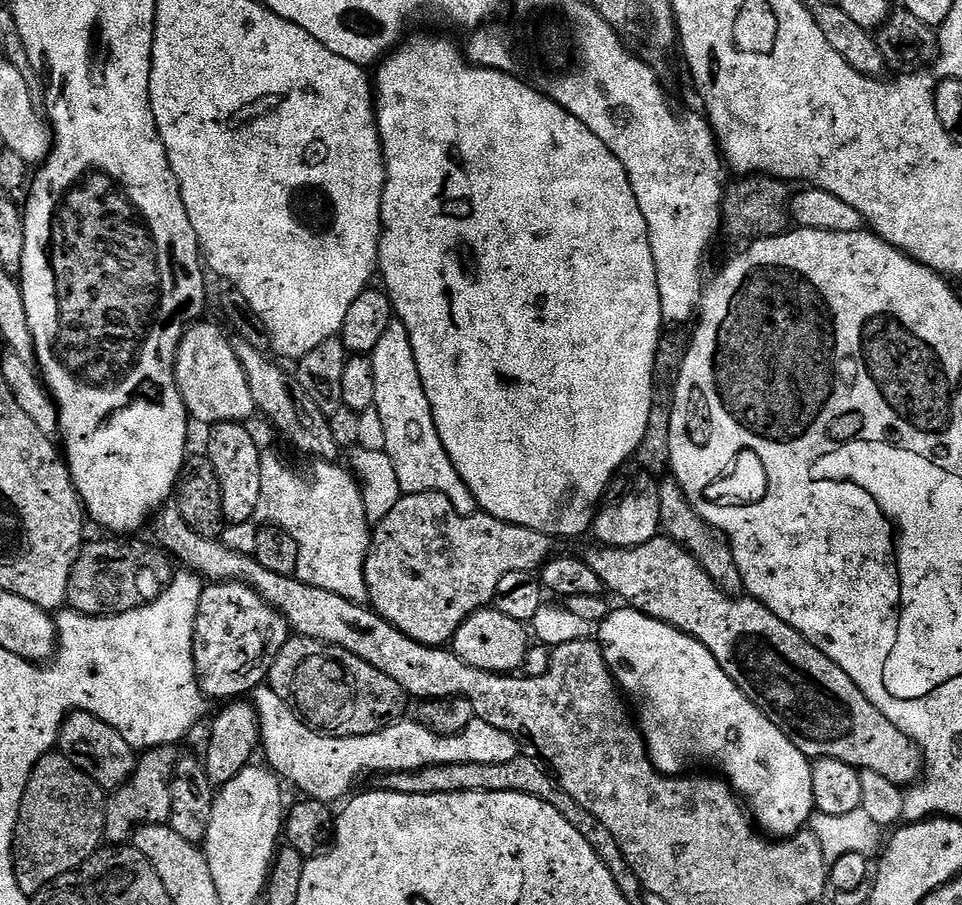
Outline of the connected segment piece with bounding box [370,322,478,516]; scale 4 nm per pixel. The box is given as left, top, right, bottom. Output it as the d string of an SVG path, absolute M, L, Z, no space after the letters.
M393 322L370 355L374 366L374 406L378 414L382 414L386 429L384 451L394 462L401 493L437 492L450 498L459 516L477 515L478 505L474 494L470 494L466 482L462 482L458 470L454 470L454 462L450 462L450 454L446 454L442 438L438 438L434 414L430 410L426 390L422 390L422 378L418 378L418 366L414 362L414 350L410 346L406 326Z

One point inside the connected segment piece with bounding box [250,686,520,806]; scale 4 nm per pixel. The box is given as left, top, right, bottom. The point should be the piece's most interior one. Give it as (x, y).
(325, 767)

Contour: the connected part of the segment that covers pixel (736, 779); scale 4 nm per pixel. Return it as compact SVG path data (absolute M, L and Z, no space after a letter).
M627 606L613 607L609 611L608 617L601 620L598 625L598 643L602 654L608 663L608 669L612 672L612 677L620 685L623 695L630 698L634 705L635 715L638 717L638 727L644 734L644 744L648 748L648 757L652 759L652 764L661 776L678 776L685 771L687 764L709 764L723 779L728 781L733 792L737 793L741 800L745 801L750 809L751 815L754 817L755 823L769 837L787 838L795 836L809 823L814 813L814 786L812 785L812 764L809 757L802 754L802 750L798 750L798 746L794 746L794 742L790 742L790 738L786 738L786 734L778 726L774 726L774 722L770 722L770 718L742 691L734 681L726 674L726 670L722 670L722 666L718 666L718 662L714 658L714 654L710 654L710 650L706 650L706 646L702 646L702 642L698 642L692 636L681 632L679 628L664 624L660 620L650 618L646 614L642 614L636 608Z

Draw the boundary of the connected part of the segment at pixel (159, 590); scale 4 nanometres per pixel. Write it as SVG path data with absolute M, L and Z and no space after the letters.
M140 538L108 539L112 540L89 539L80 549L74 562L74 570L70 570L66 604L71 611L80 612L83 616L117 616L135 608L142 608L162 595L164 587L171 582L174 575L173 561L155 543L143 544L136 540Z

